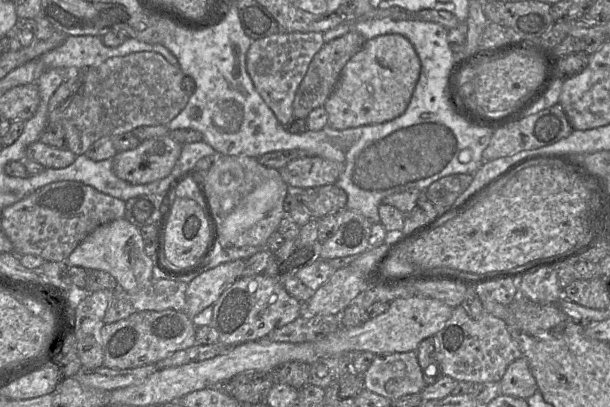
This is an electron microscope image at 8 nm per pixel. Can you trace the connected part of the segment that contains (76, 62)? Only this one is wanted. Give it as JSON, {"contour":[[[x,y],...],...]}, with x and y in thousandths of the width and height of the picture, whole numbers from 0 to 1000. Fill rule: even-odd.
{"contour":[[[149,86],[111,88],[100,111],[70,133],[66,143],[75,170],[108,167],[120,174],[138,174],[182,140],[233,125],[257,128],[279,157],[293,165],[290,140],[264,108],[243,108],[210,93],[193,115],[175,115],[166,91]]]}

